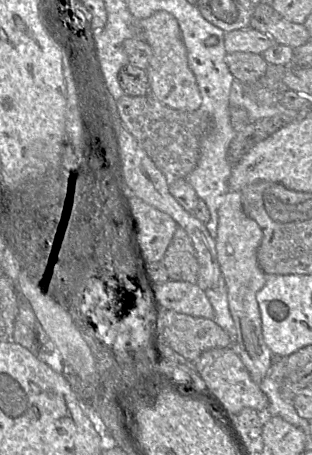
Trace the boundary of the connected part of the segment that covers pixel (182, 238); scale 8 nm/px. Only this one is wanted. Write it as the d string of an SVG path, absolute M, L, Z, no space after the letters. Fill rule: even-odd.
M178 226L176 229L162 263L170 280L197 284L199 265L196 251L189 235L182 227Z

